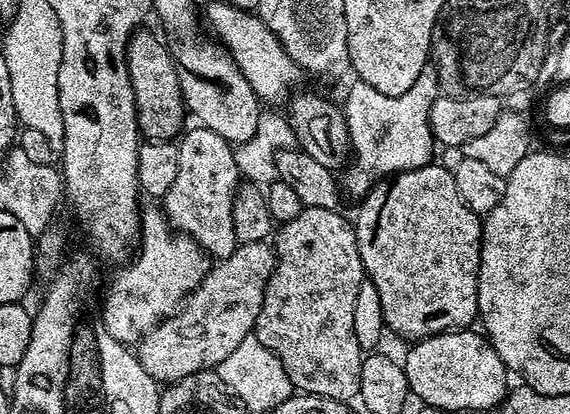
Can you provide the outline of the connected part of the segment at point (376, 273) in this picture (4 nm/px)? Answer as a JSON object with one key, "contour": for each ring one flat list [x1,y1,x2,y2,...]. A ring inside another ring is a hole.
{"contour":[[430,163,418,169,407,170,396,174,392,180,378,180,360,202,361,210,355,216,355,228,357,230,357,246,361,262,365,268,368,280,373,281,377,288,377,301,381,304,381,317,385,325,393,333,408,339,420,339,430,337,436,333,447,333,450,329,467,329,478,320,477,296,479,295,479,263,481,262,481,227,482,218,463,203,459,195,459,187,455,187,452,168]]}

